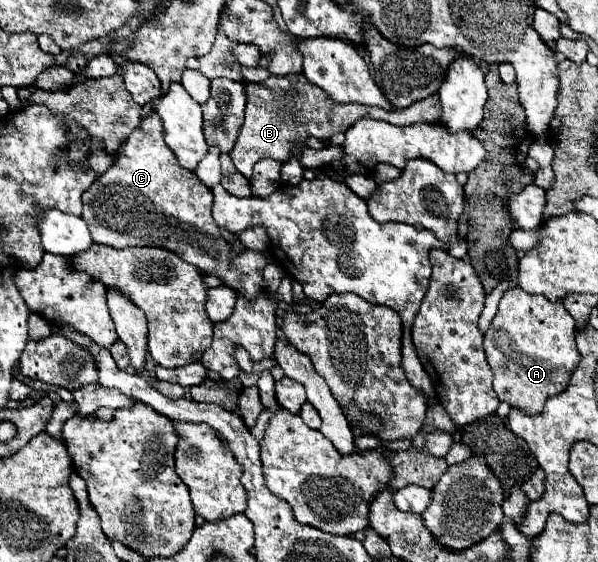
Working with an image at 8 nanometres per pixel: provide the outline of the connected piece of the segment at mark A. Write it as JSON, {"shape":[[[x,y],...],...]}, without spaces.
{"shape":[[[518,286],[504,292],[498,312],[484,334],[484,352],[488,356],[488,364],[494,370],[494,390],[498,398],[510,406],[522,408],[528,414],[538,414],[544,408],[548,396],[554,396],[566,388],[570,382],[570,372],[580,360],[580,352],[576,348],[576,324],[564,304],[522,292]]]}

